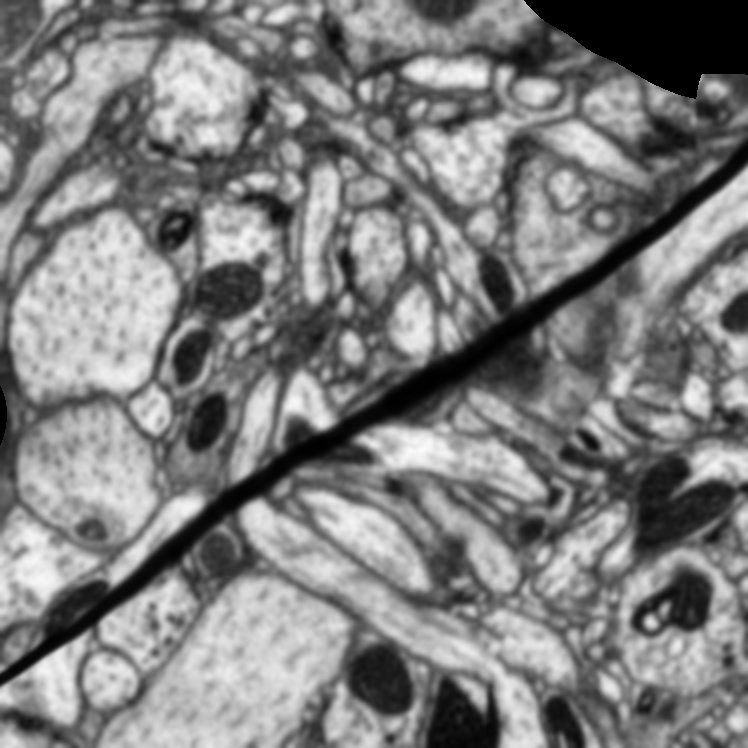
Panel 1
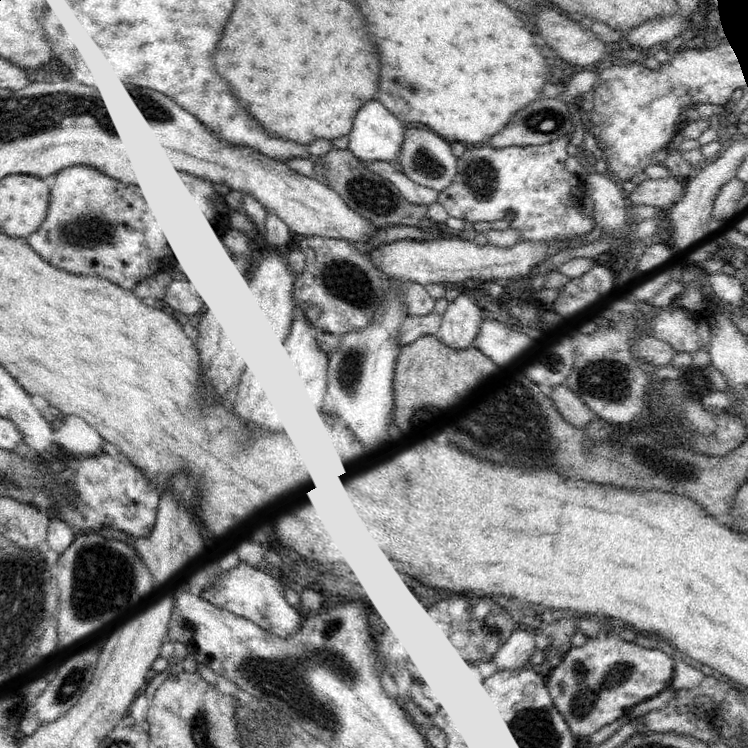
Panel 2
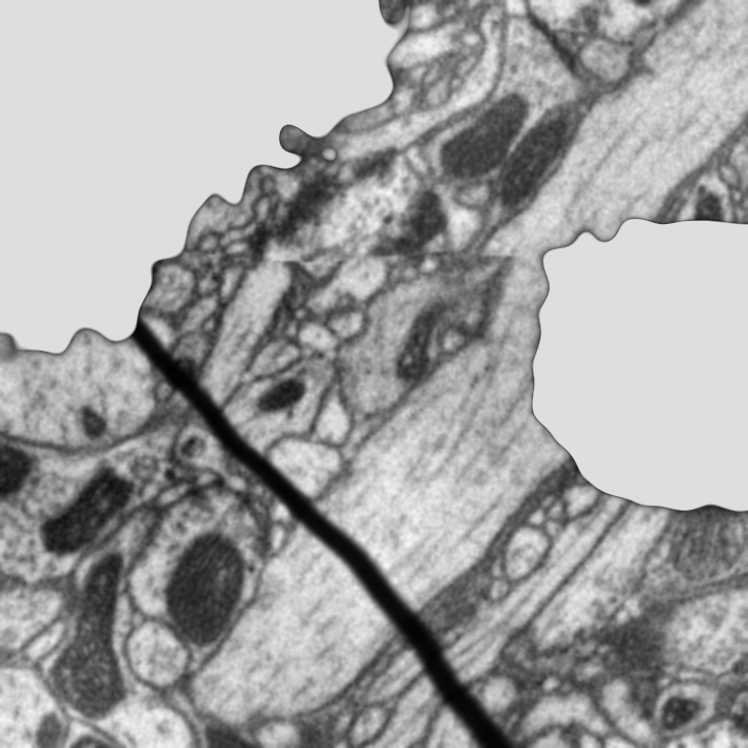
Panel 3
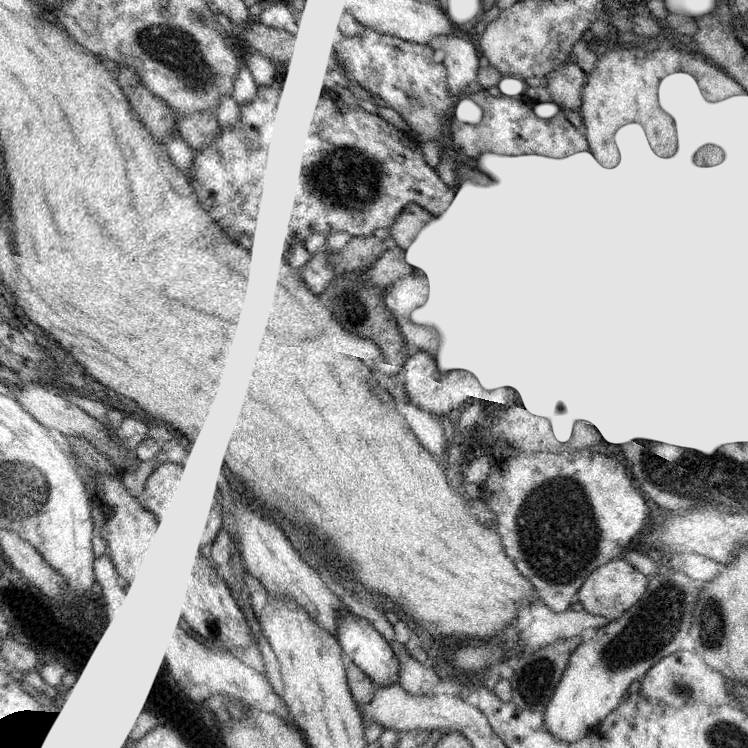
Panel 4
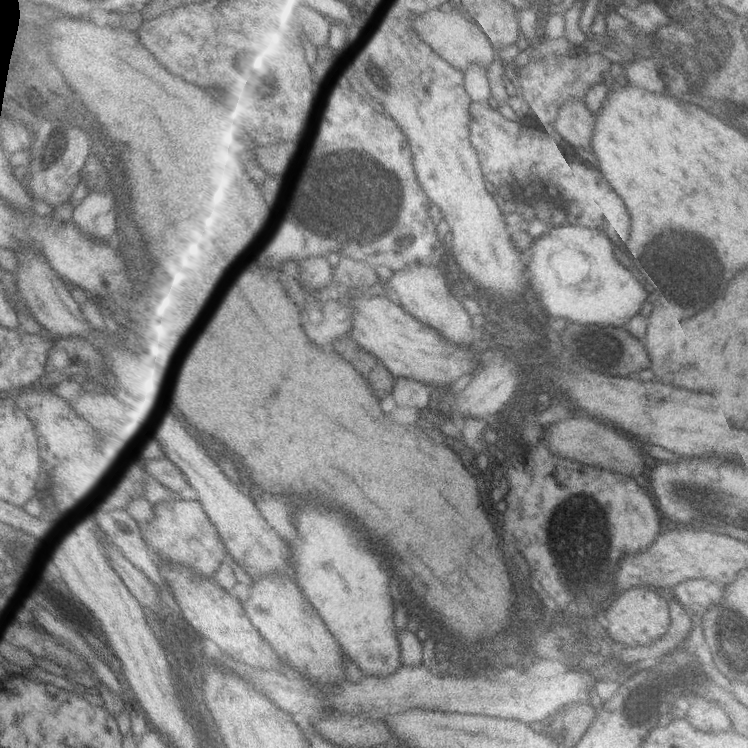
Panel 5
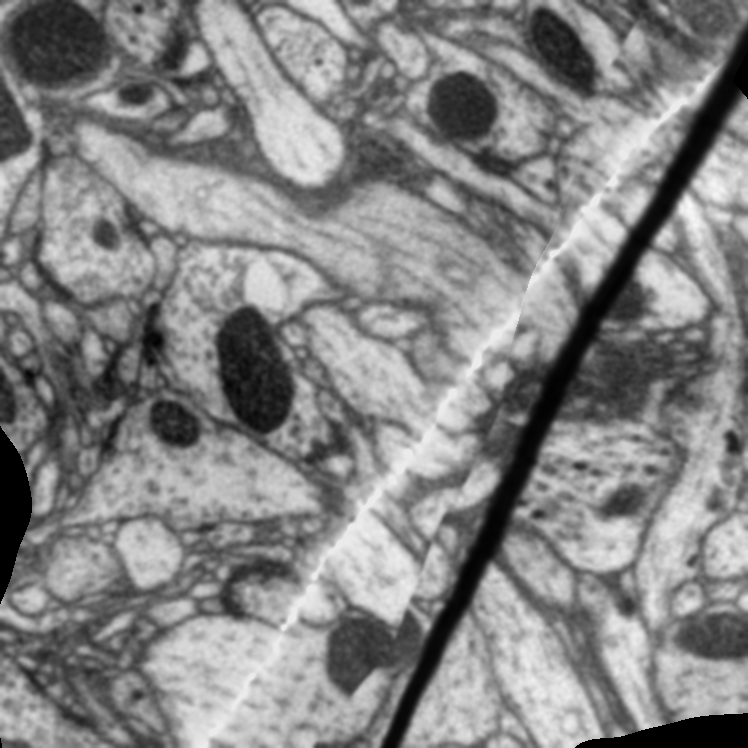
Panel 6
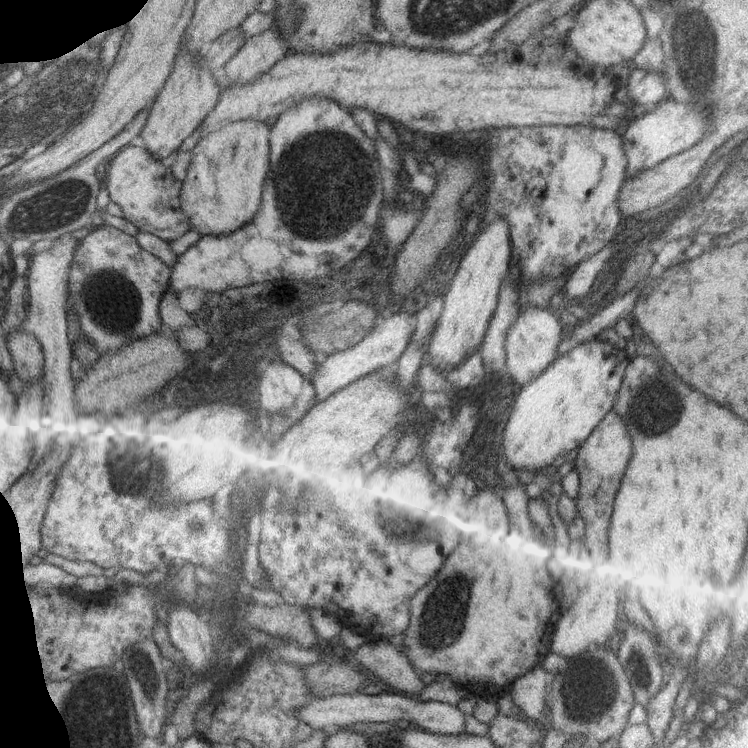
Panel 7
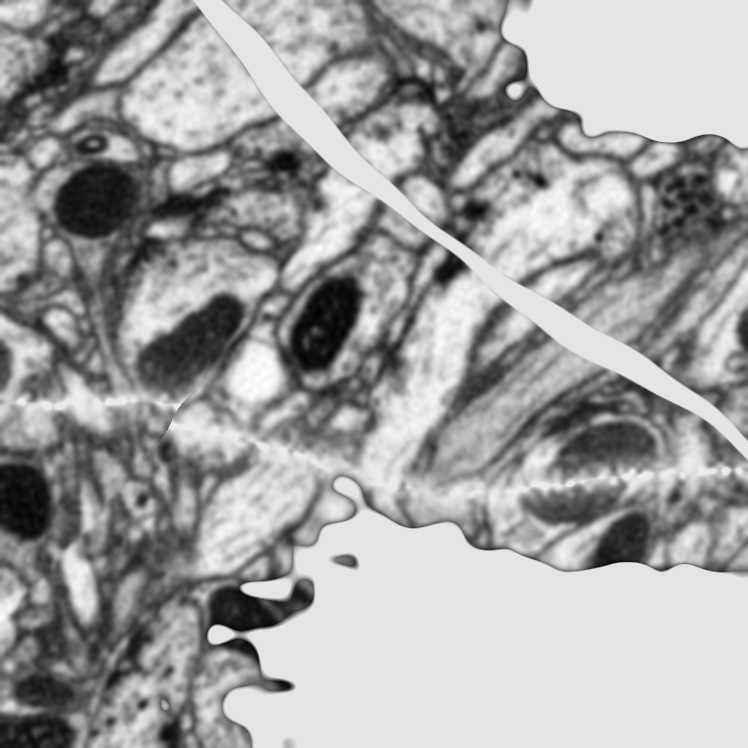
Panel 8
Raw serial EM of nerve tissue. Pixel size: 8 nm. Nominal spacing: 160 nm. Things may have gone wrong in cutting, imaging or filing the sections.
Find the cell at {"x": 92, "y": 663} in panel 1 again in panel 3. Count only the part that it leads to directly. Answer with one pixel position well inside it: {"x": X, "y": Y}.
{"x": 158, "y": 655}

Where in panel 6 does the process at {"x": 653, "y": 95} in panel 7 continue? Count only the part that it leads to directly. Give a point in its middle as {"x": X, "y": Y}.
{"x": 688, "y": 599}

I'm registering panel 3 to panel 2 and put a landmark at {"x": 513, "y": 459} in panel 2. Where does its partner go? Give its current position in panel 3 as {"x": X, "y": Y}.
{"x": 522, "y": 286}

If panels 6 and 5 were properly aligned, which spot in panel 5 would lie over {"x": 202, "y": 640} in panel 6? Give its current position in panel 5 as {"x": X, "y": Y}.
{"x": 604, "y": 123}

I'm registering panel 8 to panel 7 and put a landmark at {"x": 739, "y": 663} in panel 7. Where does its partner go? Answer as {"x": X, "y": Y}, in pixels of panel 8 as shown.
{"x": 116, "y": 57}

